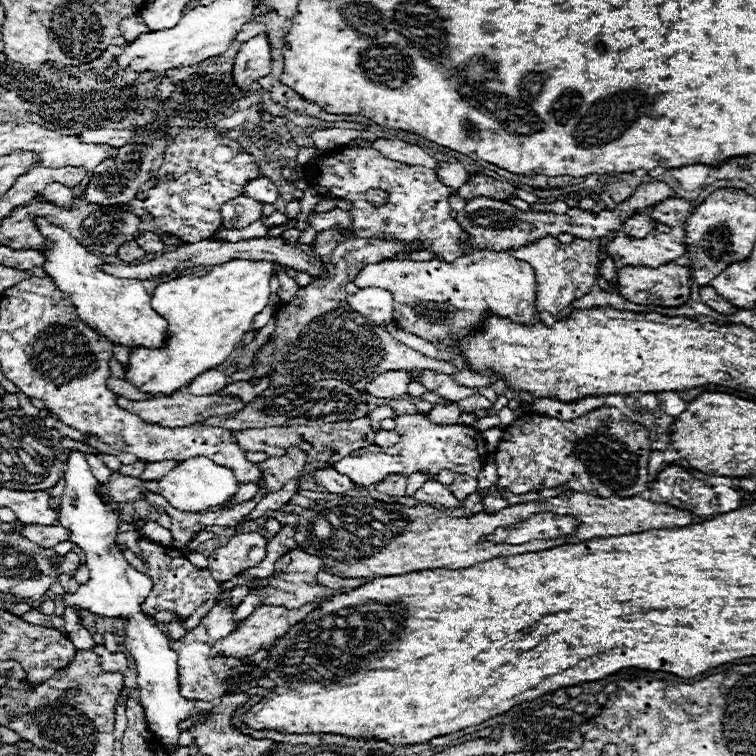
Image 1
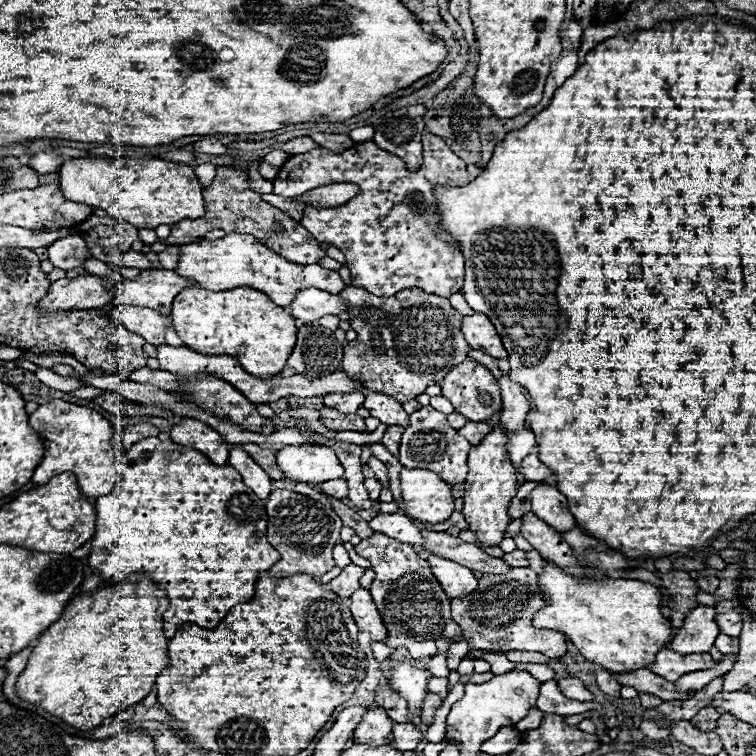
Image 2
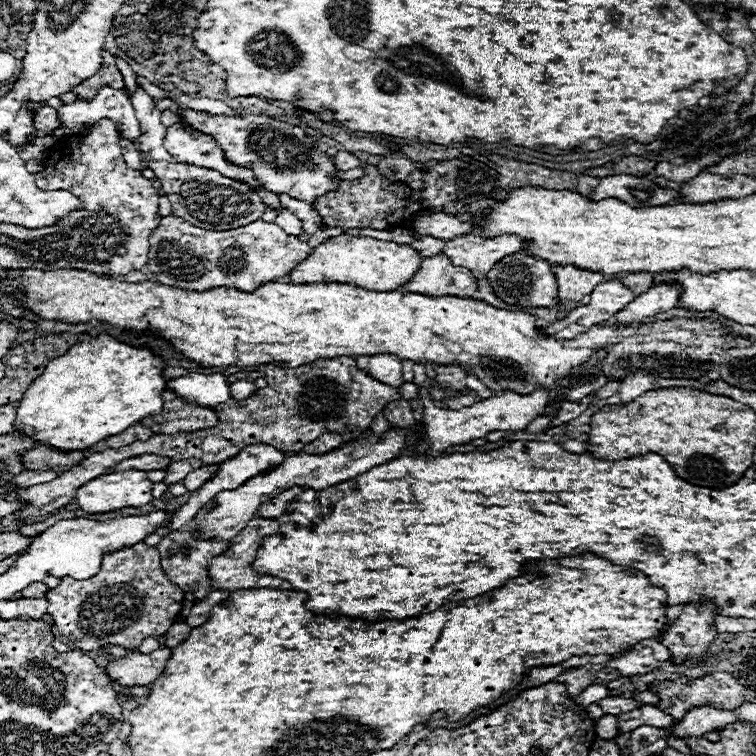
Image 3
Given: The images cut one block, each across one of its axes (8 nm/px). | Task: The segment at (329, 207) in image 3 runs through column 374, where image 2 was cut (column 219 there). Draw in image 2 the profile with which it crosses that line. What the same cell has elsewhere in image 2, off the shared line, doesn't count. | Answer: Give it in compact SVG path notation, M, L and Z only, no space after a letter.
M218 166L214 184L204 190L204 200L206 200L206 214L198 220L182 220L174 224L168 236L168 244L182 246L184 236L188 240L194 240L194 238L204 238L204 234L210 230L224 230L224 232L250 234L258 238L262 244L266 244L268 248L272 248L274 252L282 254L286 260L292 260L296 264L314 264L318 262L320 256L324 256L324 250L310 236L310 232L306 232L306 228L302 228L296 220L290 220L290 216L286 216L278 208L266 204L258 192L250 190L248 178L238 170Z

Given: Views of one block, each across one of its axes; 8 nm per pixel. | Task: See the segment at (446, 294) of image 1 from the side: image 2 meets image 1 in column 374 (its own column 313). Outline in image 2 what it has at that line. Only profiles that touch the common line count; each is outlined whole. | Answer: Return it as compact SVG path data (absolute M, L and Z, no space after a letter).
M226 234L220 240L200 240L194 244L182 246L182 256L176 272L180 276L192 278L206 290L234 290L240 286L248 286L260 290L278 306L288 306L296 292L304 288L322 288L328 292L342 292L344 282L338 272L322 268L320 264L296 264L266 248L260 240L250 234Z

